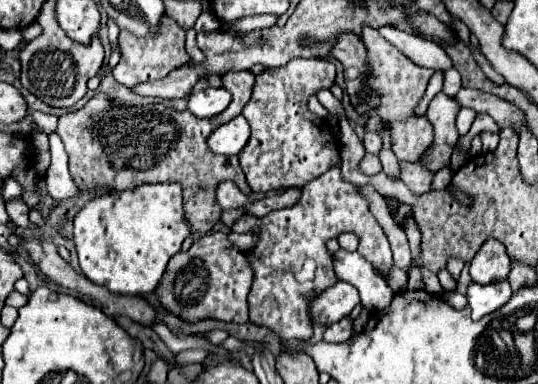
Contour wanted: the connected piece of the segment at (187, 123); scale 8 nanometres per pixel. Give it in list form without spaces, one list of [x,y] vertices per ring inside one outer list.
[[[249,70],[227,72],[221,76],[222,86],[233,94],[231,106],[213,116],[197,118],[191,112],[165,110],[163,104],[149,104],[139,108],[117,108],[105,94],[91,98],[85,108],[59,118],[57,134],[69,154],[69,170],[79,188],[103,186],[105,190],[127,190],[133,184],[145,182],[179,182],[183,186],[185,216],[193,232],[211,232],[221,220],[221,206],[215,200],[215,190],[223,180],[235,182],[243,194],[251,188],[243,176],[239,160],[217,156],[207,146],[207,136],[239,116],[251,96],[255,76]]]

